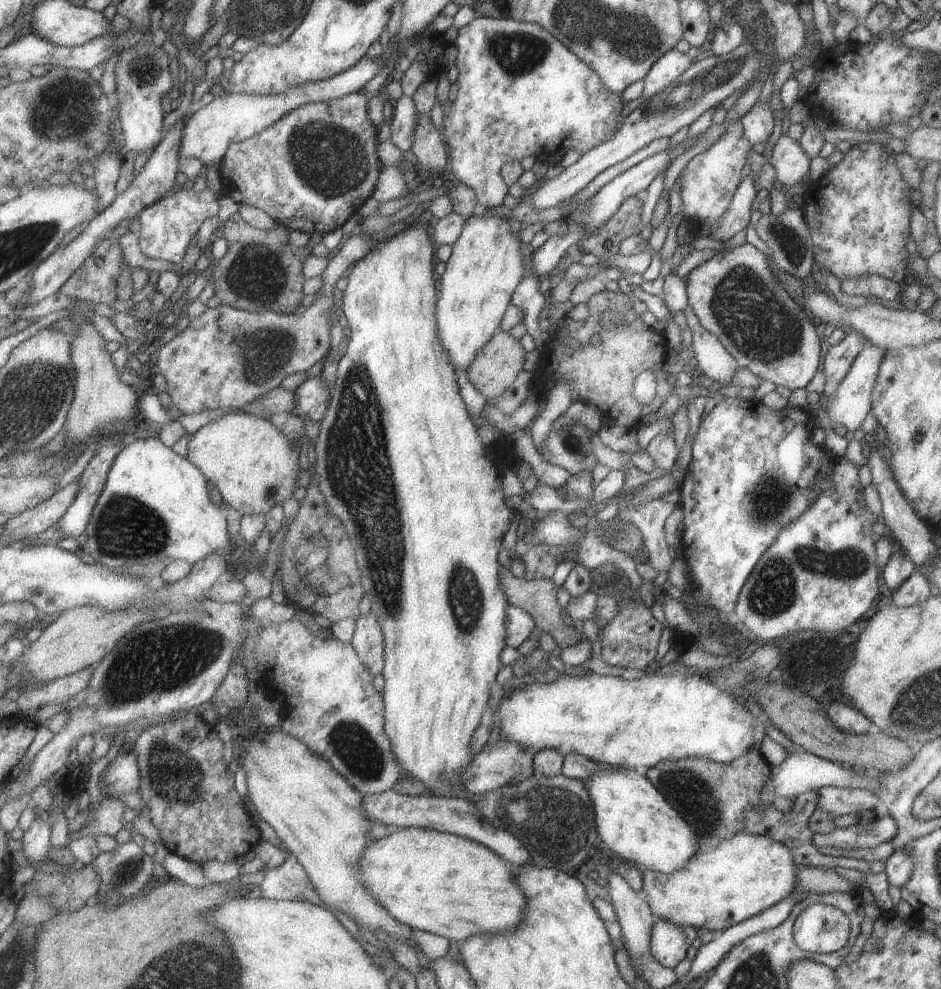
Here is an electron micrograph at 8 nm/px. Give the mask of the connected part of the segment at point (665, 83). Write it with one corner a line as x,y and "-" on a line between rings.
676,48
662,54
642,78
644,88
641,96
622,107
620,110
621,116
628,116
643,101
643,98
648,100
651,95
673,86
680,74
686,71
692,62
687,53
681,53

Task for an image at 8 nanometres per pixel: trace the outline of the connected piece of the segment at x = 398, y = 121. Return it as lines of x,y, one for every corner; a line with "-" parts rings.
401,95
392,102
391,142
405,155
409,153
412,143
413,127
416,123
416,108
412,97

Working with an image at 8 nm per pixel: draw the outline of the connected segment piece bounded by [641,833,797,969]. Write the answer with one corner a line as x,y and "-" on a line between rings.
745,833
734,834
721,841
714,849
695,854
684,867
670,873
645,869
642,873
642,890
650,911
658,918
650,934
650,954
662,966
675,968
683,958
689,944
682,932
685,926
693,926
702,932
720,933
746,918
759,914
772,904
789,896
796,881
797,866
784,844
766,836

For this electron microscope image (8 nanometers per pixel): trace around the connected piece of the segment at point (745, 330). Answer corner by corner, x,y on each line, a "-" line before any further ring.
747,242
730,247
725,247
724,243
717,249
715,256
694,267
683,278
693,314
707,332
717,337
738,366
747,368
756,377
769,380
775,386
781,385
790,391
803,388
817,372
825,350
824,341
819,338
815,324
807,312
789,297
781,282
775,279
765,254

